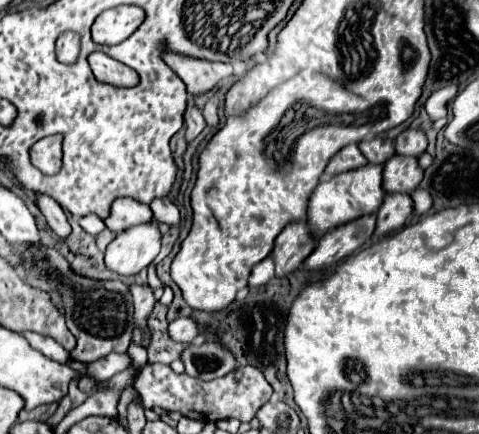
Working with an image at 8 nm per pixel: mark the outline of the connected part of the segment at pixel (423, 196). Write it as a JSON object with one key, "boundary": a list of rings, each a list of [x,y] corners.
{"boundary":[[[420,187],[411,193],[411,198],[414,205],[414,216],[420,215],[420,206],[423,206],[423,215],[427,214],[432,207],[433,202],[430,194],[427,191],[423,191]]]}

